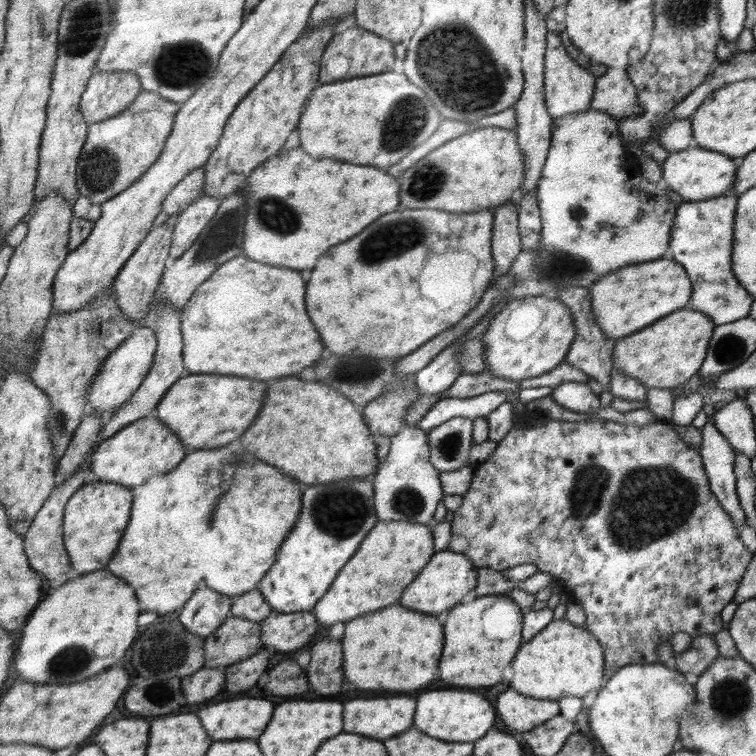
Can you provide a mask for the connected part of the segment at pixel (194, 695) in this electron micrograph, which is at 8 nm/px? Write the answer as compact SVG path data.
M204 666L194 675L182 678L183 694L189 700L189 704L205 702L213 696L217 696L225 686L225 672L217 668Z

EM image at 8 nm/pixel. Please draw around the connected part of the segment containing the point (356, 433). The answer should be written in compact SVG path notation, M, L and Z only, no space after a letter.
M285 378L269 388L259 420L241 442L246 453L283 469L304 486L323 485L351 477L375 478L379 464L370 430L363 408L336 388L317 380Z

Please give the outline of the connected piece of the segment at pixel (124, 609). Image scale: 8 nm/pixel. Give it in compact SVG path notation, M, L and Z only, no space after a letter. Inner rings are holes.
M111 572L83 574L77 580L71 580L65 586L61 586L47 600L42 600L32 612L23 634L19 637L19 652L15 656L17 672L27 682L35 684L77 684L95 674L101 674L113 664L117 664L137 640L139 614L141 606L135 596L135 590L125 580L113 576Z

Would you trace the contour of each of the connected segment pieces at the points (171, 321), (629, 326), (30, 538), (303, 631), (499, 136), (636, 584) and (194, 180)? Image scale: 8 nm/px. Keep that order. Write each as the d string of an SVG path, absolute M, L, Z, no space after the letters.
M163 306L163 308L159 308L157 311L159 311L158 320L155 320L155 323L151 326L154 329L155 335L158 337L158 351L155 355L155 362L147 378L143 380L142 387L135 392L129 402L126 402L119 408L117 414L111 417L109 423L105 424L102 440L106 440L107 437L111 437L136 420L157 417L157 406L159 406L161 398L167 394L169 388L177 380L187 374L183 358L184 336L182 334L182 322L179 312L173 310L171 306Z
M651 260L617 268L615 272L611 272L611 276L603 276L599 284L591 284L589 298L595 324L614 342L654 323L661 316L667 316L669 312L686 306L685 302L690 297L689 286L691 282L686 272L674 260Z
M91 454L87 463L79 468L79 472L75 476L71 476L71 478L67 478L67 480L58 484L50 499L39 510L39 514L35 517L34 523L25 536L26 553L30 559L30 566L35 572L39 572L45 581L57 580L63 574L69 574L69 570L71 570L71 562L69 562L69 556L67 556L67 550L65 550L65 544L63 544L63 514L65 514L67 500L85 484L83 472L87 469L92 470L92 456L93 454Z
M274 610L262 622L261 640L265 648L277 648L279 652L299 650L313 642L319 628L317 622L312 611L285 614Z
M499 127L479 128L450 140L411 166L403 174L400 200L402 207L409 209L437 209L459 214L497 210L514 197L520 197L525 178L526 157L519 146L518 134Z
M529 412L527 416L522 419L522 421L519 419L519 423L515 427L511 428L511 431L507 434L507 437L504 437L504 440L499 442L498 448L493 453L493 456L491 456L491 459L476 466L471 488L465 495L462 496L464 500L461 507L454 512L454 519L453 522L451 522L452 540L449 545L449 549L451 551L464 553L465 556L470 557L475 566L480 568L491 568L498 571L505 571L509 568L519 566L519 564L533 564L539 568L539 571L545 572L550 574L552 577L554 576L557 578L557 580L559 580L562 584L562 594L566 597L566 599L581 606L584 614L585 630L596 637L604 646L603 676L605 676L605 678L601 678L601 686L603 686L603 684L609 680L609 676L611 676L613 672L622 666L630 664L657 664L657 646L670 640L672 634L675 634L675 632L685 632L685 634L689 634L690 637L696 637L704 634L715 634L719 629L723 628L719 612L723 606L732 600L733 595L737 590L739 580L745 572L745 568L747 567L752 554L747 551L745 545L743 545L743 543L739 540L737 530L735 526L731 524L731 520L729 520L727 512L723 512L723 508L719 506L719 503L715 500L715 496L713 496L713 494L708 490L708 486L709 483L707 482L707 475L705 475L705 471L703 470L703 464L699 453L695 450L689 449L681 440L679 440L679 437L675 435L673 426L669 422L661 422L660 420L656 420L655 422L651 422L651 424L647 424L647 426L631 426L631 424L619 424L617 422L603 422L591 419L570 422L563 421L562 419L550 419L545 415Z
M204 168L194 170L169 192L169 196L161 206L161 211L168 215L183 212L204 194L205 185L206 171Z

